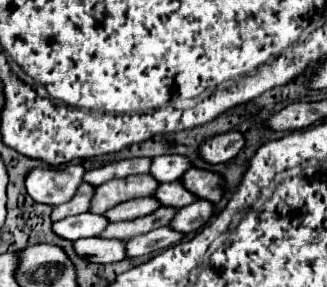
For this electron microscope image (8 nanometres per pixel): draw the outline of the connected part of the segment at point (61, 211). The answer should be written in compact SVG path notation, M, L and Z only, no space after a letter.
M81 184L75 198L71 202L65 202L61 206L55 206L53 212L51 212L51 218L53 220L63 220L67 216L75 216L75 214L81 214L81 212L87 212L89 206L91 206L91 200L93 200L93 192L97 188L91 186L91 184Z

